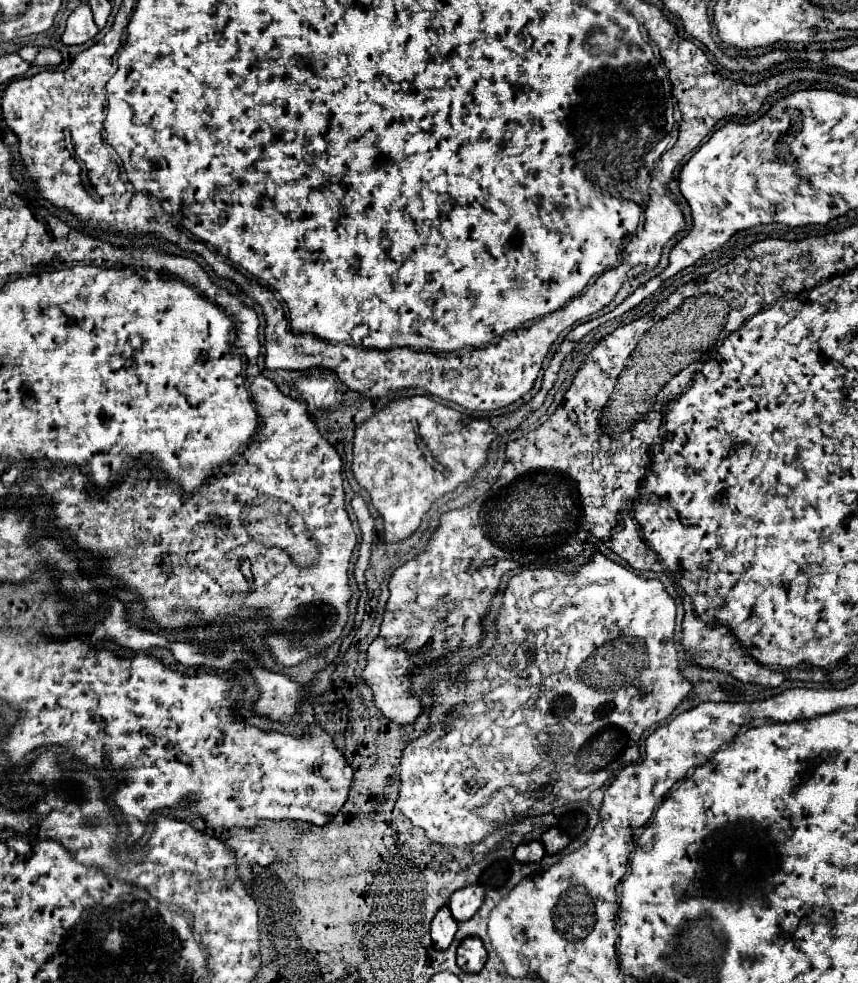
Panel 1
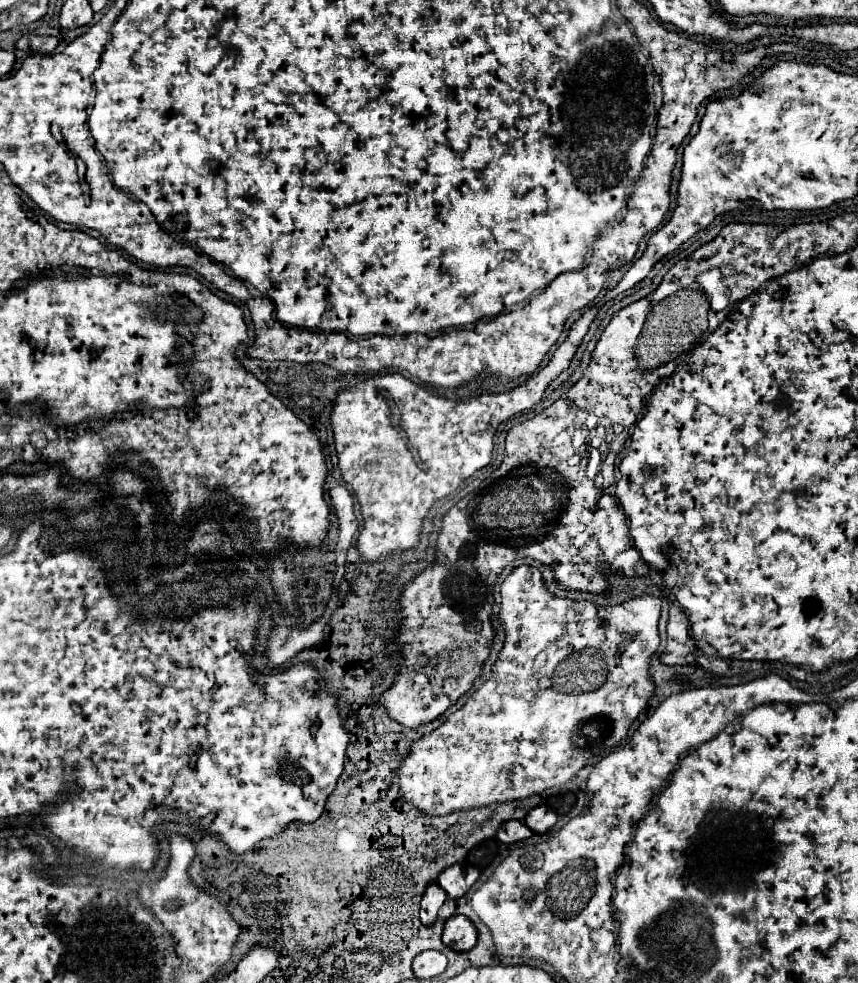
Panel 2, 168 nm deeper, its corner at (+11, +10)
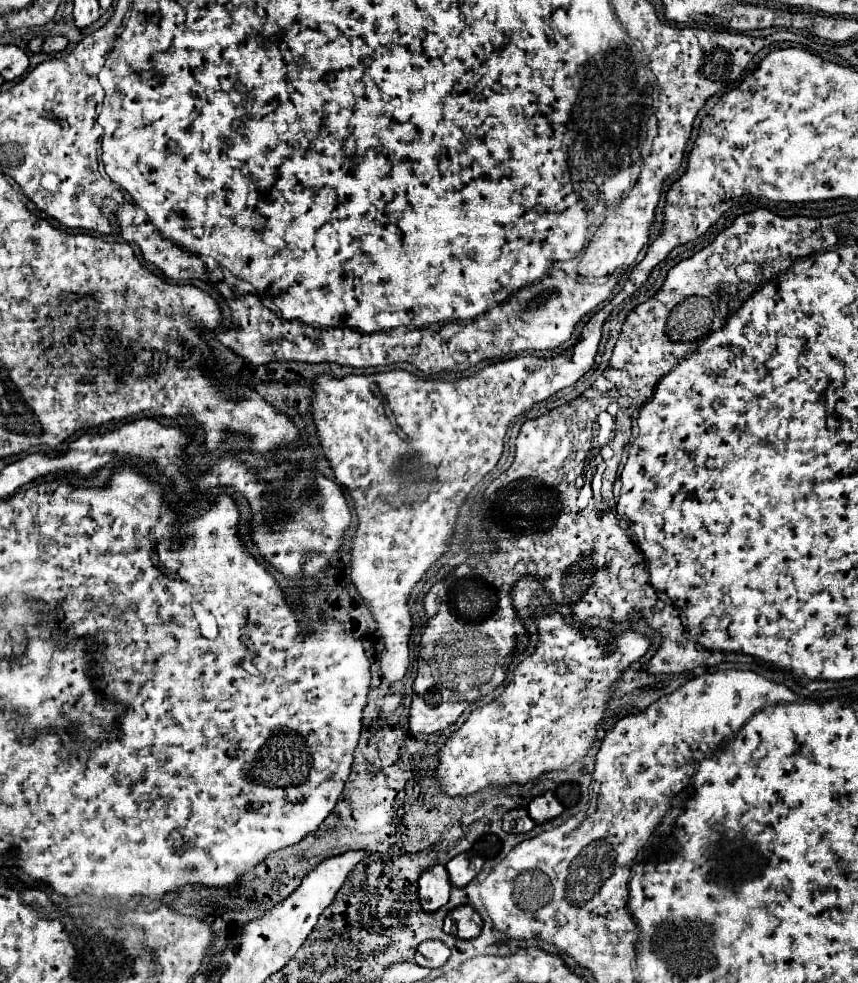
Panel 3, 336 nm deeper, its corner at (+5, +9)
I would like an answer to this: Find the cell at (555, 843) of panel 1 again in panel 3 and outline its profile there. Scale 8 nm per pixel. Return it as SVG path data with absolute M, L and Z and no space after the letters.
M545 792L541 796L535 796L529 806L527 806L527 812L529 816L537 822L537 824L543 824L547 820L553 820L557 818L561 812L563 812L563 806L559 804L559 800L555 798L553 792Z

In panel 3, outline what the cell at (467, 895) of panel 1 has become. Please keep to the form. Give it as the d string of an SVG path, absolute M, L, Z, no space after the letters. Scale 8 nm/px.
M463 852L459 856L455 856L453 860L447 862L447 872L451 878L451 884L457 888L467 886L479 872L483 866L483 858L475 856L473 852Z

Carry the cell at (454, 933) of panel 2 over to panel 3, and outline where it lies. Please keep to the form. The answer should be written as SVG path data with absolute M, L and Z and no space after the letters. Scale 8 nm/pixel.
M463 904L463 906L453 908L445 916L445 926L443 926L443 930L447 934L463 938L463 940L469 940L469 938L477 936L481 932L481 928L483 928L483 920L471 904Z

